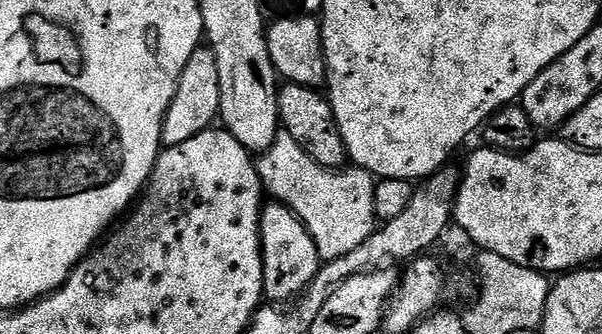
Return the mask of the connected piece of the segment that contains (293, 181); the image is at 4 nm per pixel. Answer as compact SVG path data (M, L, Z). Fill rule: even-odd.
M279 132L272 148L257 159L256 165L265 193L273 201L287 206L305 224L312 240L316 240L316 248L323 262L356 252L356 248L360 248L368 236L375 234L376 179L368 171L361 168L325 170L285 132Z

